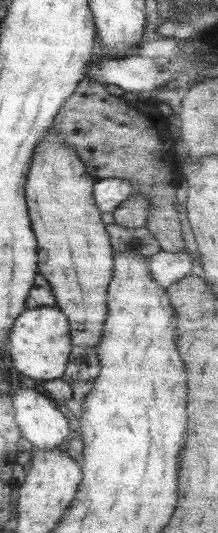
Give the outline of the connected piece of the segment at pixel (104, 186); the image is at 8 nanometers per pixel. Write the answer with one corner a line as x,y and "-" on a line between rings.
106,178
106,180
96,180
94,188
92,188
92,196
94,196
94,204
98,208
100,214
104,212
112,212
124,204
130,196
134,194
134,186
128,180
122,178

